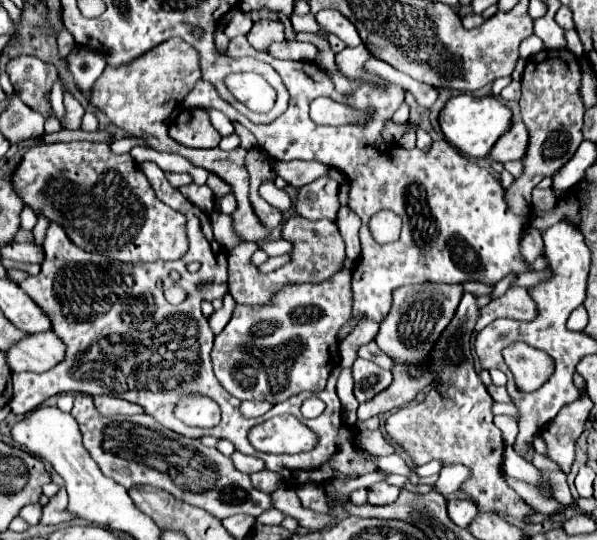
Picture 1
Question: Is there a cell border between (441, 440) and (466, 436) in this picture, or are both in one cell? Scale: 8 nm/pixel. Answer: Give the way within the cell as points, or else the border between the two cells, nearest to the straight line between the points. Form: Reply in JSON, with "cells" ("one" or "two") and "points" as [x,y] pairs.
{"cells":"one","points":[[448,433]]}

